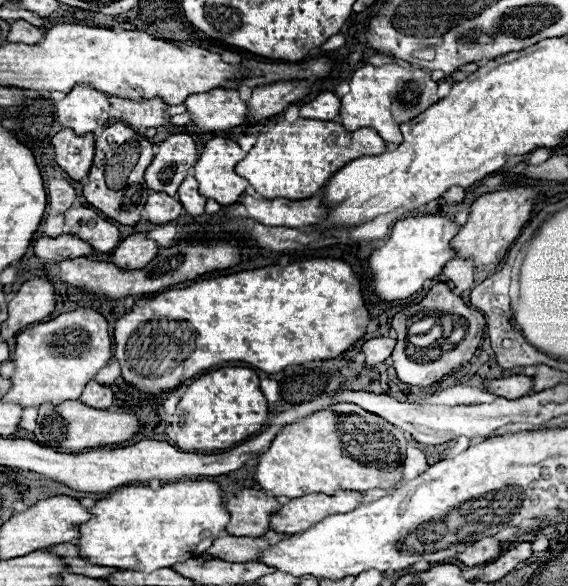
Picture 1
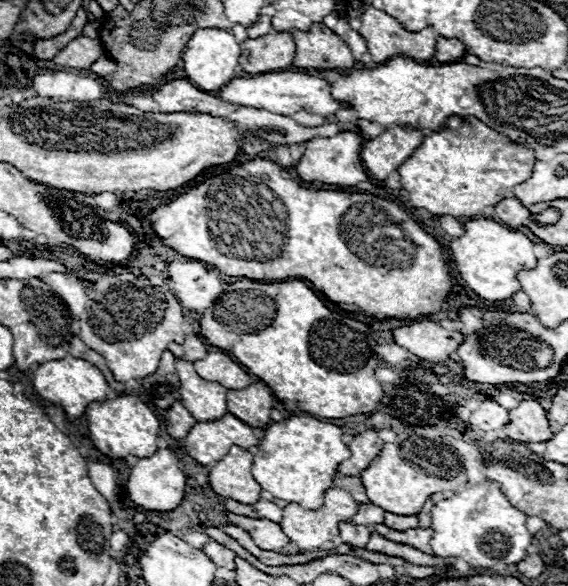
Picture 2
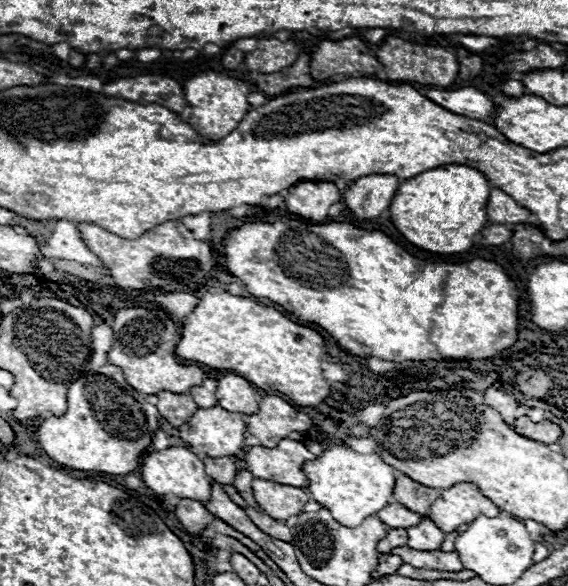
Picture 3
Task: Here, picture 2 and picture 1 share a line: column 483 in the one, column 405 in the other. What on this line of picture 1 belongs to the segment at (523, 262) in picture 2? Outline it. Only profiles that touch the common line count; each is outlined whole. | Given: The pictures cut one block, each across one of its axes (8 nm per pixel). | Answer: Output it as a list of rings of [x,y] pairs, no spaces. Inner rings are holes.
[[[436,212],[396,222],[390,240],[370,256],[372,290],[388,302],[402,300],[418,292],[424,280],[436,278],[442,268],[456,256],[456,252],[450,248],[450,240],[460,228],[462,226],[458,226],[454,218],[448,216],[448,212]]]

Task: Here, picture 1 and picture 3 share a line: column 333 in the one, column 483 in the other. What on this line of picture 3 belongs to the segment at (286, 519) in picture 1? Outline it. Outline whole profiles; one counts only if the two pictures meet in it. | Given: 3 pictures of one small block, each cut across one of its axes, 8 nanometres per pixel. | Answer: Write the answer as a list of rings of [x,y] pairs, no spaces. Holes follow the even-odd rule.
[[[456,484],[444,490],[430,508],[430,518],[444,532],[452,532],[462,524],[470,524],[482,514],[498,516],[500,510],[472,484]]]

